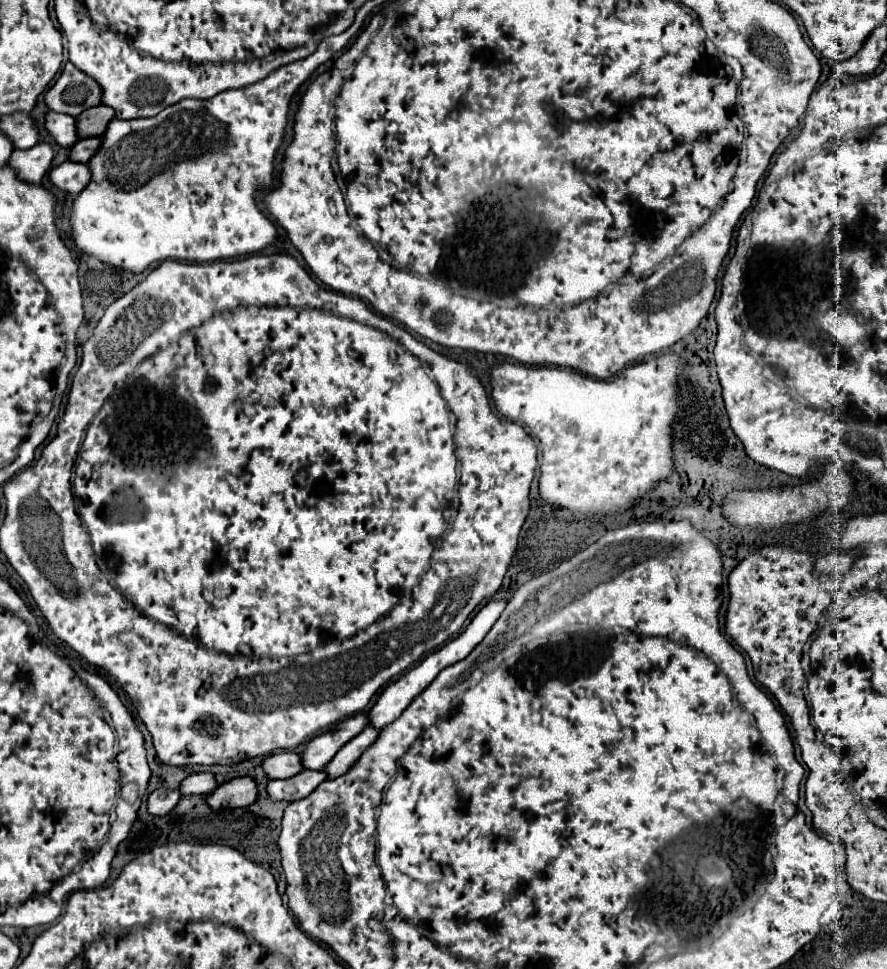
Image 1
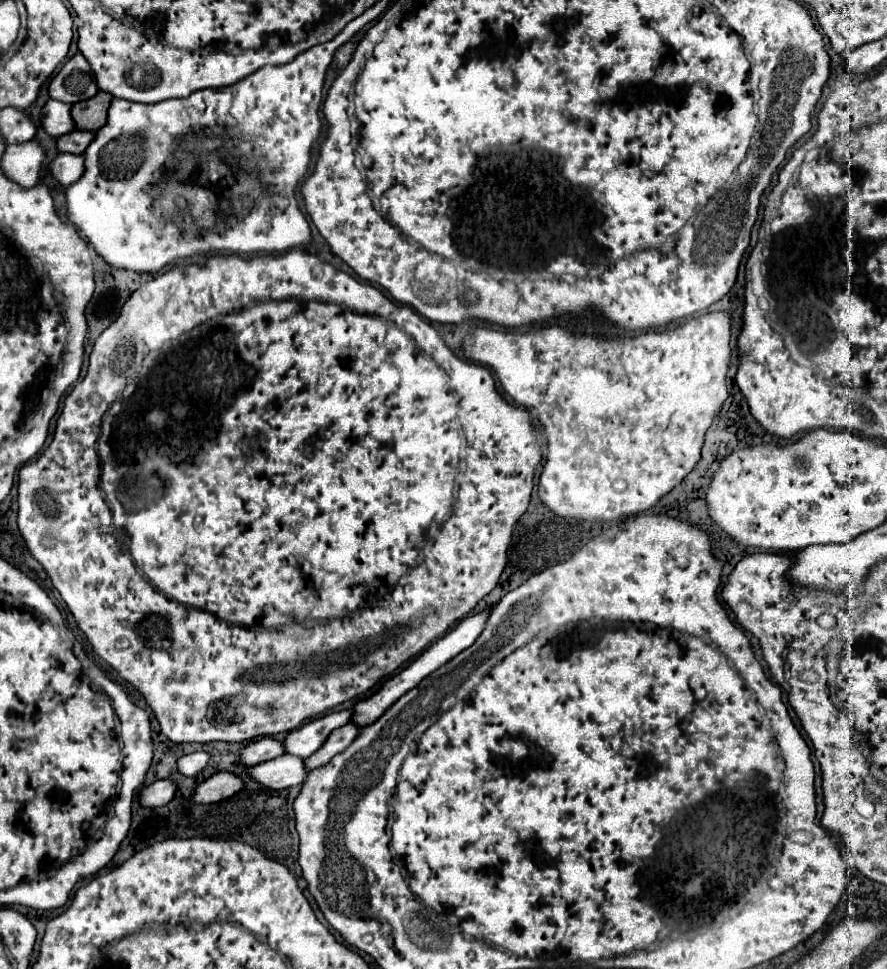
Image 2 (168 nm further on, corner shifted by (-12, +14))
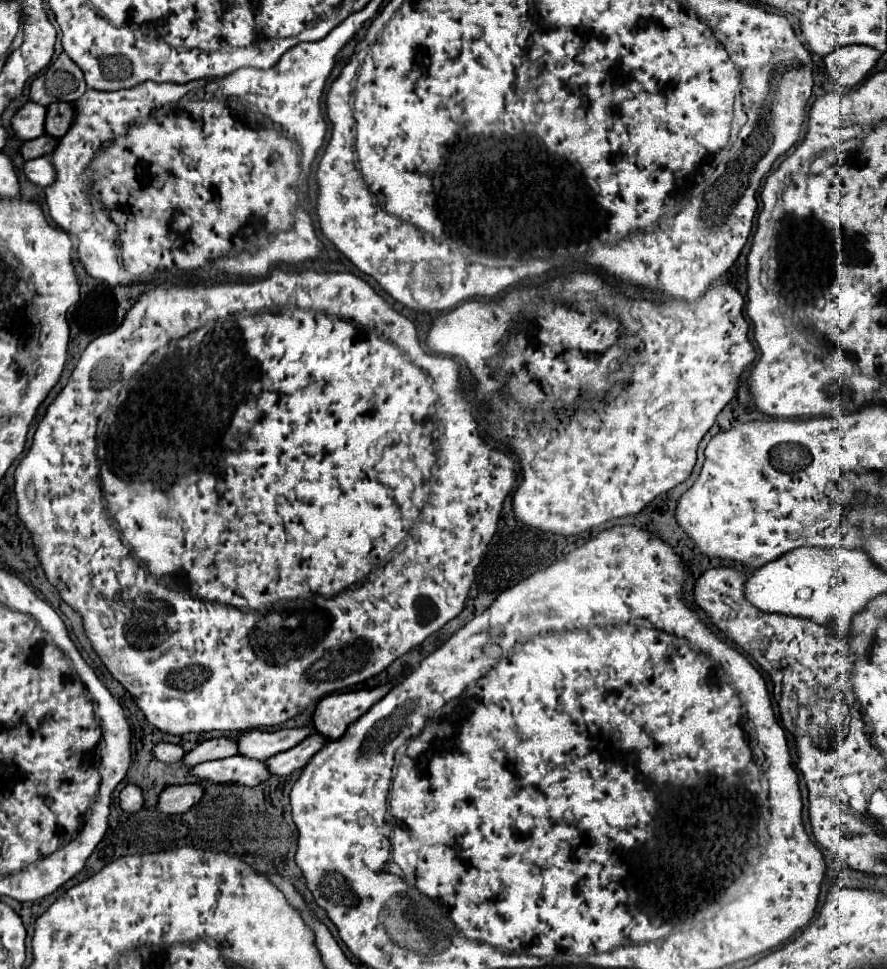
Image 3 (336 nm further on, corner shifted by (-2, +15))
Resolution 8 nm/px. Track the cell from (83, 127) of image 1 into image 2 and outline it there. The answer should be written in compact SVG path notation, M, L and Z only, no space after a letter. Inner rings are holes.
M98 91L96 97L72 105L72 119L76 121L76 129L98 131L106 123L106 113L112 99L114 97L110 93Z

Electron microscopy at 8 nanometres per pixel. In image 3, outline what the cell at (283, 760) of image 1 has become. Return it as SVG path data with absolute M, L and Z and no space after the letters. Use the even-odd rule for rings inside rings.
M212 738L212 740L204 740L200 742L194 750L186 752L182 762L186 766L196 766L200 762L208 762L208 760L220 760L220 758L228 758L228 756L236 756L236 742L228 740L228 738Z

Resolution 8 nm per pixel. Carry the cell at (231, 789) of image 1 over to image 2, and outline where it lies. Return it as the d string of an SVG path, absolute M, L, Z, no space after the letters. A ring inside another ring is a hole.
M222 771L222 773L212 775L210 779L206 779L202 785L198 785L192 799L196 803L218 803L218 801L228 799L234 793L242 791L242 787L244 787L244 783L238 775Z

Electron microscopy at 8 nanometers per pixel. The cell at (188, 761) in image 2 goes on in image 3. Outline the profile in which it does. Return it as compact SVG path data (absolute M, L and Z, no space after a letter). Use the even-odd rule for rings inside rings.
M160 742L152 748L154 756L162 762L180 762L182 756L184 756L184 750L178 746L178 744L170 744L170 742Z

